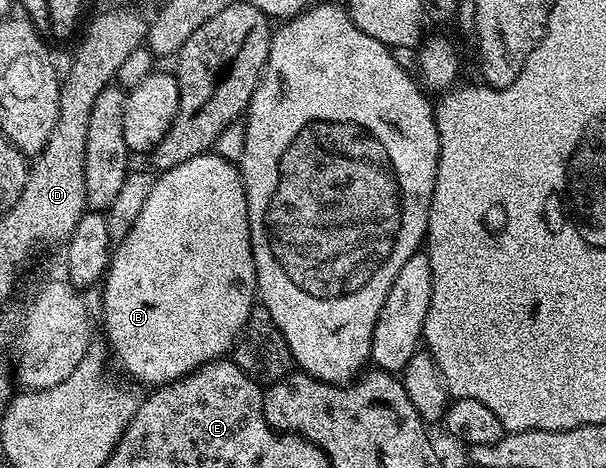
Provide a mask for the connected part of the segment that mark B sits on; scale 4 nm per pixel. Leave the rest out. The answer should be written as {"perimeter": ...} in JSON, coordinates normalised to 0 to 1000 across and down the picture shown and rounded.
{"perimeter":[[[340,329],[335,333],[323,333],[309,346],[302,346],[295,355],[289,355],[282,363],[264,370],[254,382],[249,397],[249,415],[243,415],[243,432],[236,432],[236,449],[229,449],[229,466],[223,466],[223,483],[216,483],[216,500],[210,500],[210,509],[203,509],[203,517],[191,524],[190,536],[185,541],[180,558],[180,579],[170,592],[170,618],[173,615],[173,709],[180,716],[180,735],[186,741],[186,752],[193,759],[193,769],[221,803],[218,810],[228,823],[241,825],[264,825],[269,821],[281,821],[284,812],[302,808],[312,795],[320,795],[325,786],[333,786],[338,778],[347,778],[351,769],[363,769],[383,746],[388,729],[396,720],[398,707],[404,703],[404,690],[411,686],[414,662],[426,647],[427,626],[424,622],[424,579],[421,577],[421,551],[414,534],[414,500],[411,498],[411,468],[408,466],[408,432],[404,429],[404,391],[398,387],[398,370],[393,353],[381,342],[371,342],[368,335],[356,329]]]}

